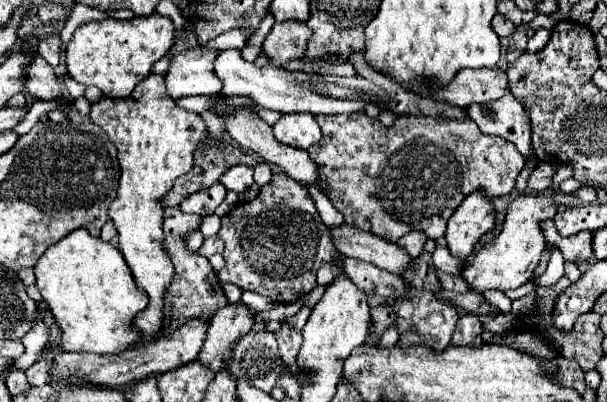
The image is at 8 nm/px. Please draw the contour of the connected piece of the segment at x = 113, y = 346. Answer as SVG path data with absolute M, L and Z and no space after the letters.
M74 230L64 236L58 244L52 244L34 266L36 286L62 332L58 346L64 352L96 352L96 354L118 354L142 342L142 332L132 326L132 320L148 304L148 294L140 290L132 278L132 272L116 246L100 238L88 236L86 230Z

